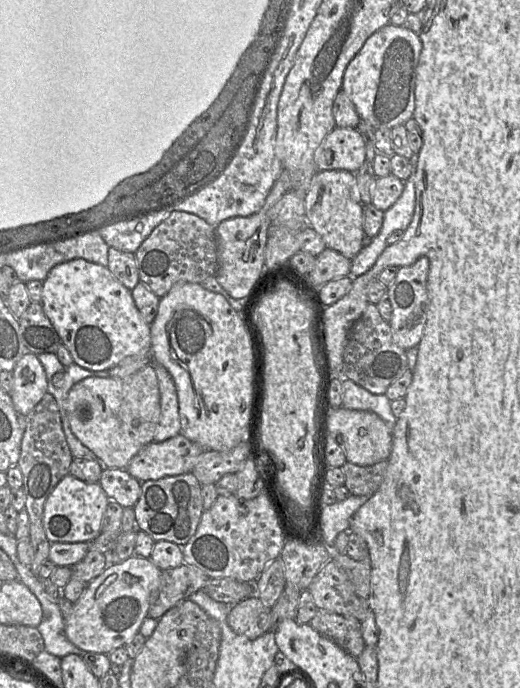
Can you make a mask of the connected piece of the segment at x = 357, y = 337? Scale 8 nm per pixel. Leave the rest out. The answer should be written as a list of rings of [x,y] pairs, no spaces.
[[[368,303],[348,333],[343,351],[342,376],[372,394],[385,394],[389,385],[407,369],[406,350],[395,343],[390,325],[383,320],[376,304]]]

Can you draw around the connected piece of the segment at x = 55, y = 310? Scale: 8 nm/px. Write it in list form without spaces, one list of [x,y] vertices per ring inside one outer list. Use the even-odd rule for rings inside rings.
[[[81,258],[56,265],[43,281],[42,308],[74,363],[82,368],[108,371],[127,357],[150,355],[150,325],[142,318],[131,291],[116,280],[108,267]]]

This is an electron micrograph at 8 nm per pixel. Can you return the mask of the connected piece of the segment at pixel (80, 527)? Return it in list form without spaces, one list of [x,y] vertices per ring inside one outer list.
[[[66,475],[54,488],[44,505],[43,527],[50,543],[91,542],[101,533],[103,515],[109,498],[99,483],[85,483]]]

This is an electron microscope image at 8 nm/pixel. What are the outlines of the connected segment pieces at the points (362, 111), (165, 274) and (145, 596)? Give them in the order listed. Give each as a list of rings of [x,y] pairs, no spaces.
[[[389,23],[374,32],[350,61],[343,76],[342,91],[354,105],[361,121],[372,128],[404,125],[415,110],[416,70],[422,50],[419,35],[404,26]]]
[[[176,211],[162,221],[135,252],[140,282],[159,298],[176,283],[201,283],[218,269],[216,229],[197,215]]]
[[[133,555],[122,562],[111,562],[103,572],[90,581],[81,596],[74,602],[72,611],[65,617],[64,633],[67,639],[85,652],[109,654],[125,646],[140,630],[148,616],[150,597],[160,586],[162,570],[150,558]]]

